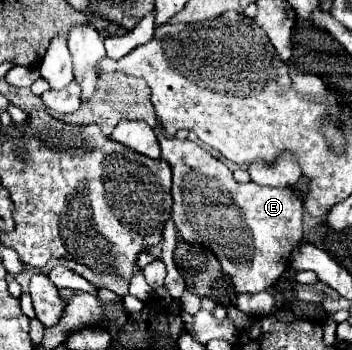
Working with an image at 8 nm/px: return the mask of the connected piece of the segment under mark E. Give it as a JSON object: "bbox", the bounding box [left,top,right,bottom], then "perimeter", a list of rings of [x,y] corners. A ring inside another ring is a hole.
{"bbox":[154,125,304,293],"perimeter":[[[160,125],[154,129],[162,147],[162,157],[172,167],[172,219],[178,231],[178,237],[188,243],[204,243],[222,263],[222,271],[230,275],[234,289],[238,293],[258,293],[272,287],[272,283],[284,273],[290,253],[302,243],[304,235],[304,207],[300,197],[292,187],[262,187],[256,183],[236,183],[232,171],[198,143],[188,139],[168,139],[162,135]]]}

